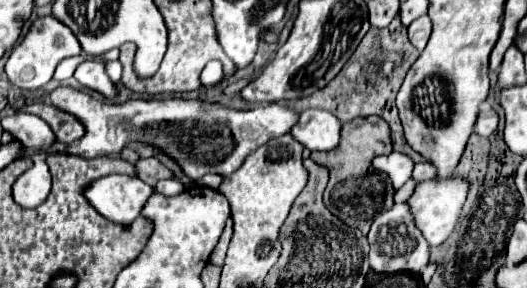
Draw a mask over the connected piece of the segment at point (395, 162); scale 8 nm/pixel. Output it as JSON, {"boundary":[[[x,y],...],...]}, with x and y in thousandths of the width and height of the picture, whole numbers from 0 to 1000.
{"boundary":[[[742,528],[738,542],[719,542],[708,556],[708,576],[723,597],[731,597],[750,660],[757,660],[776,618],[780,618],[780,597],[784,597],[784,576],[787,563],[772,542],[772,535],[761,535],[761,528]]]}

